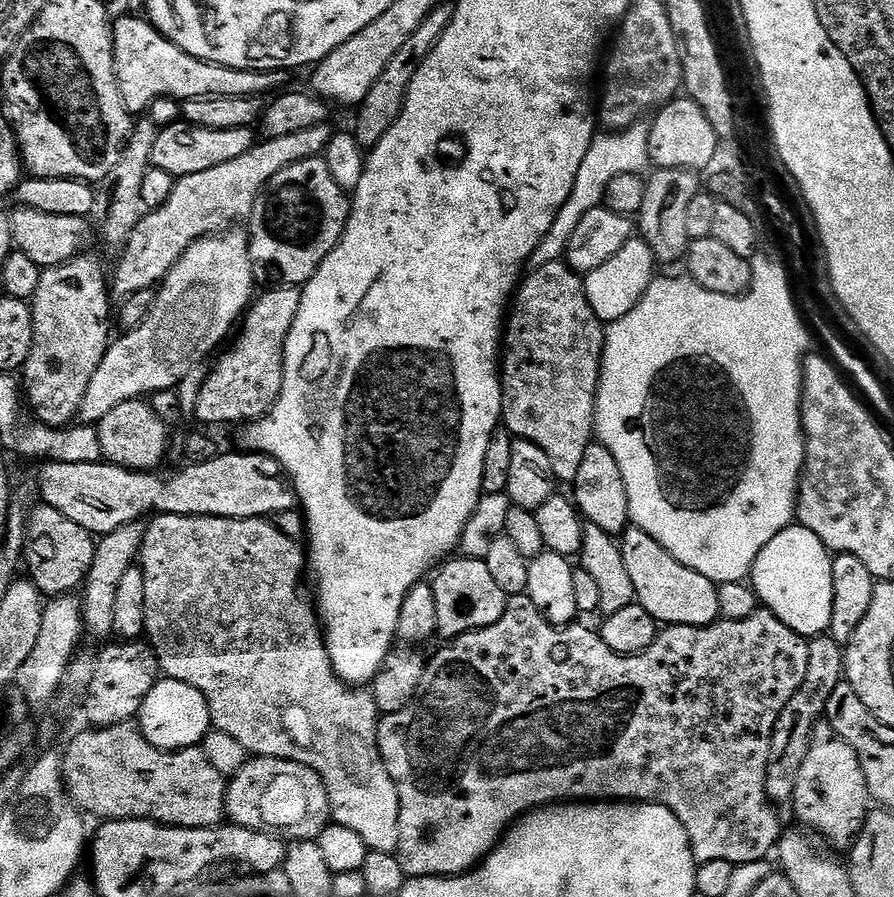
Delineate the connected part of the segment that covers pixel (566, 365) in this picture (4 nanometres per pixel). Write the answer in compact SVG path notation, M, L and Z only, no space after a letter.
M563 259L552 260L541 268L536 268L532 273L521 279L510 304L510 311L506 316L506 327L502 333L502 367L500 370L500 387L504 389L504 411L502 413L502 424L515 439L529 440L550 458L550 470L556 475L557 481L574 482L578 478L578 469L582 466L582 458L586 450L594 443L596 431L596 395L600 389L600 367L604 361L604 338L606 335L605 321L594 314L594 306L590 306L590 298L586 298L586 286L584 276L575 272Z

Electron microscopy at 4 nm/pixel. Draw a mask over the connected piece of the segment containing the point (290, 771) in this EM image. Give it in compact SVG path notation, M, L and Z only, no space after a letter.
M273 756L245 759L243 766L227 781L224 810L238 828L279 834L289 841L317 840L332 820L329 798L322 778L313 768Z

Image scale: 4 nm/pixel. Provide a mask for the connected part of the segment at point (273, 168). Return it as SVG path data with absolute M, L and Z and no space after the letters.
M327 123L310 126L310 130L298 130L294 134L282 134L282 138L264 138L246 150L246 154L230 162L222 162L222 166L179 177L170 198L166 198L162 206L145 211L138 226L134 226L127 244L119 253L120 265L113 276L111 273L111 295L123 302L142 290L155 289L195 240L219 234L235 225L232 224L235 220L251 217L256 197L274 174L286 170L286 166L294 162L323 157L333 131L333 125Z

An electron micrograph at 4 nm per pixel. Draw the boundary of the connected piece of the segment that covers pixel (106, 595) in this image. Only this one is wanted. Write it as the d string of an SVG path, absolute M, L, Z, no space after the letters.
M137 522L118 526L118 530L103 533L96 540L94 562L90 562L88 577L82 585L82 611L84 614L84 630L89 637L107 641L113 635L114 601L118 594L118 586L122 582L126 570L132 568L138 560L140 547L144 541L145 525Z

